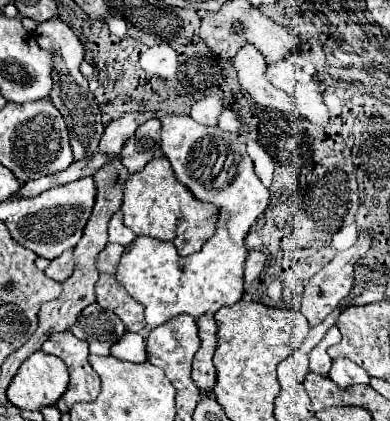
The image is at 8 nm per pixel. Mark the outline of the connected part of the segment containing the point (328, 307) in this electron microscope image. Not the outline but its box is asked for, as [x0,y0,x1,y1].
[301,231,373,327]

